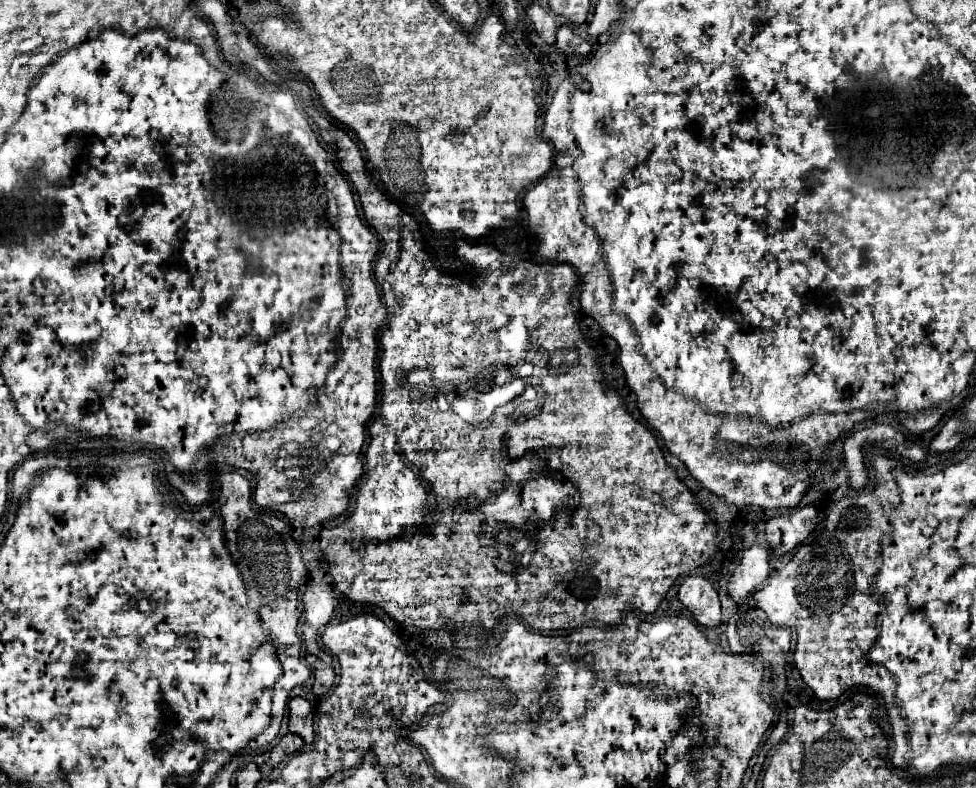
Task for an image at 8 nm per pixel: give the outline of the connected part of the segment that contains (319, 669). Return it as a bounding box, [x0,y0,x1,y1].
[313,661,335,695]

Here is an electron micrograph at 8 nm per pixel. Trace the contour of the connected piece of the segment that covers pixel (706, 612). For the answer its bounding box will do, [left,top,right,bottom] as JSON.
[679,577,721,627]

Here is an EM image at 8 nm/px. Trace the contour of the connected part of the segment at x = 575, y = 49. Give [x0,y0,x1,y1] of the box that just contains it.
[557,25,591,55]

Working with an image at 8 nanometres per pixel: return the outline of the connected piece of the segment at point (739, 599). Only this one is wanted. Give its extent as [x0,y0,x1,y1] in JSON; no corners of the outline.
[729,543,769,603]

